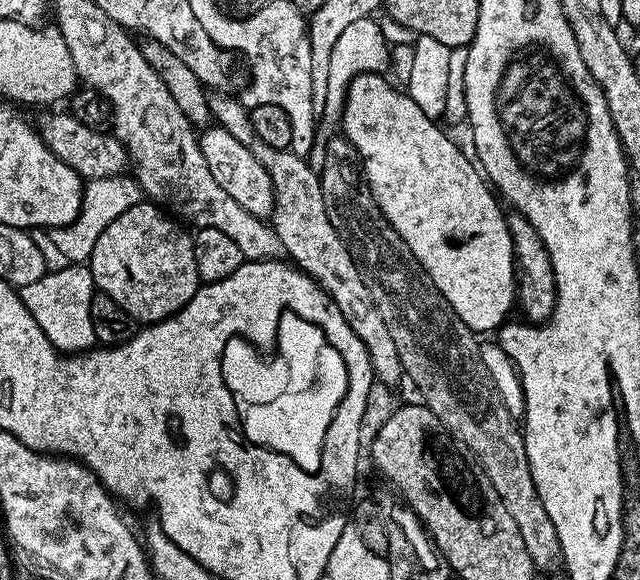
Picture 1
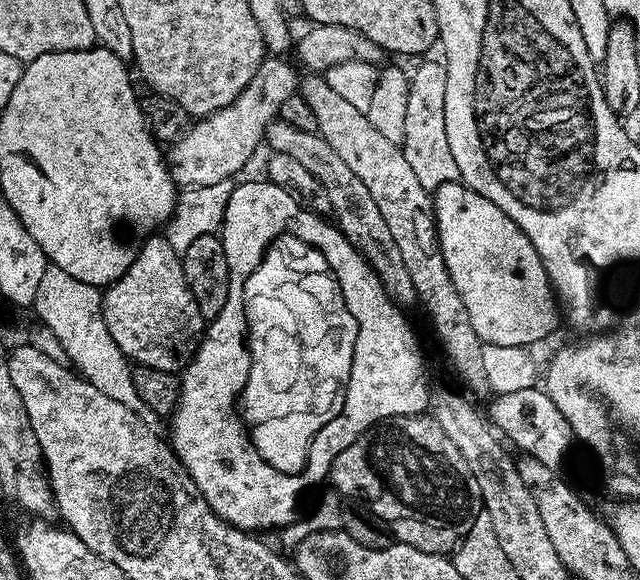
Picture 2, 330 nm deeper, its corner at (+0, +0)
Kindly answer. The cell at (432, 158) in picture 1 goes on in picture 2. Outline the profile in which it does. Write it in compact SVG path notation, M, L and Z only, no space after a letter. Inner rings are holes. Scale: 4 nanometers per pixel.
M460 180L446 182L442 186L438 186L431 193L431 197L432 209L436 215L436 233L440 239L442 258L446 258L446 270L450 270L450 278L454 282L456 289L458 289L458 294L462 296L462 303L466 306L467 313L470 314L470 322L474 326L474 330L477 331L478 338L480 338L483 343L493 344L494 346L522 346L523 348L536 346L539 340L546 339L556 328L556 316L558 320L558 301L552 291L552 283L548 280L546 270L542 266L542 258L538 258L538 250L534 250L530 238L526 238L526 234L522 234L522 230L516 223L506 214L502 214L502 210L498 210L498 206L494 206L494 202L482 198L482 194L478 194L474 189L469 188L467 184Z

